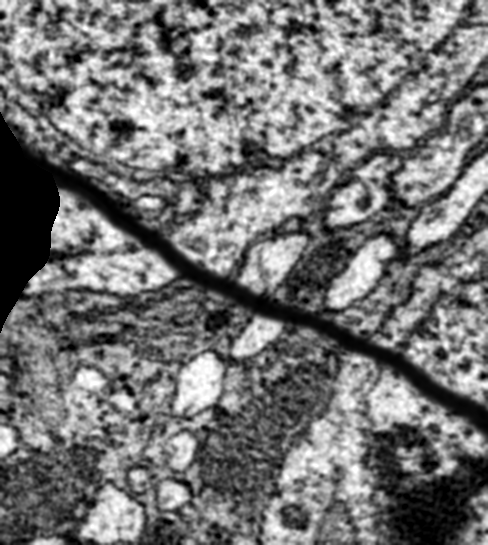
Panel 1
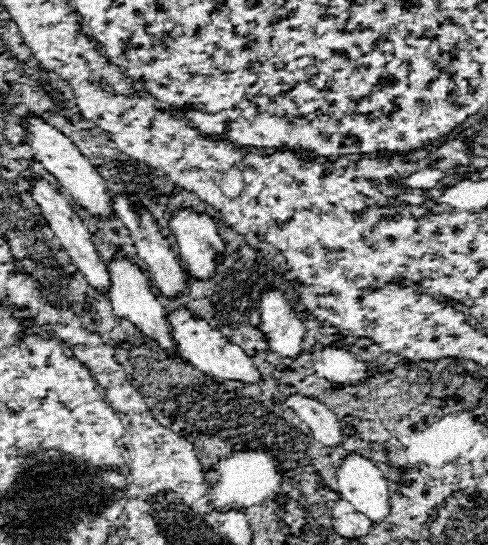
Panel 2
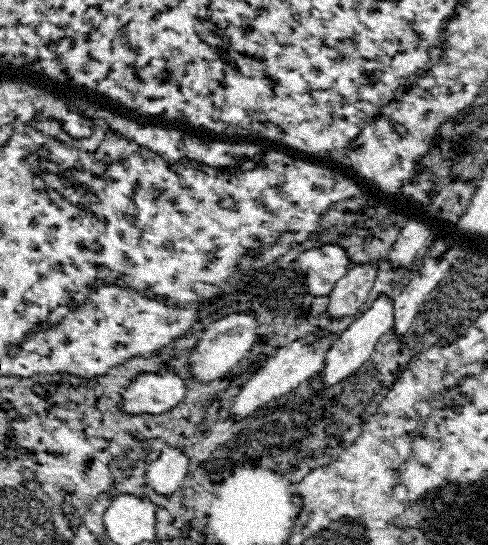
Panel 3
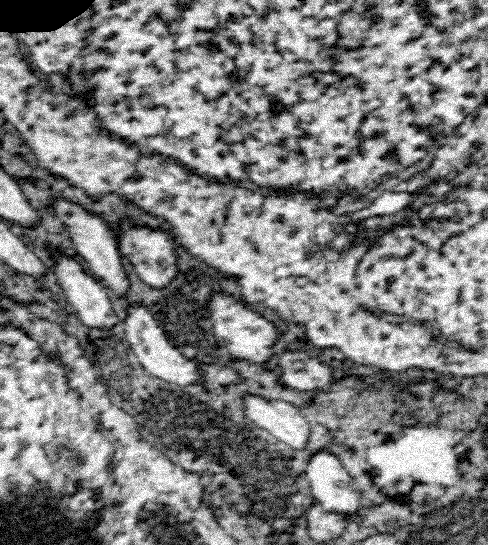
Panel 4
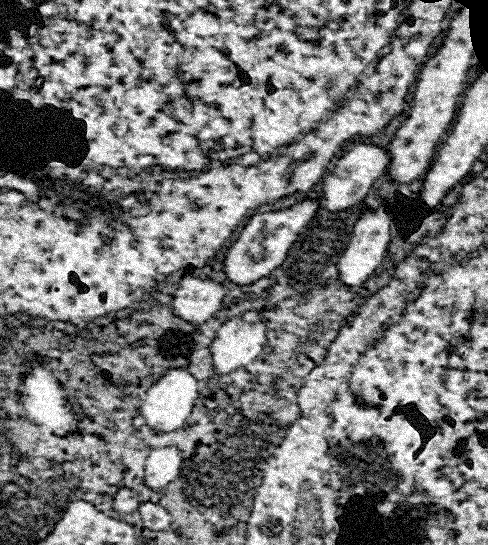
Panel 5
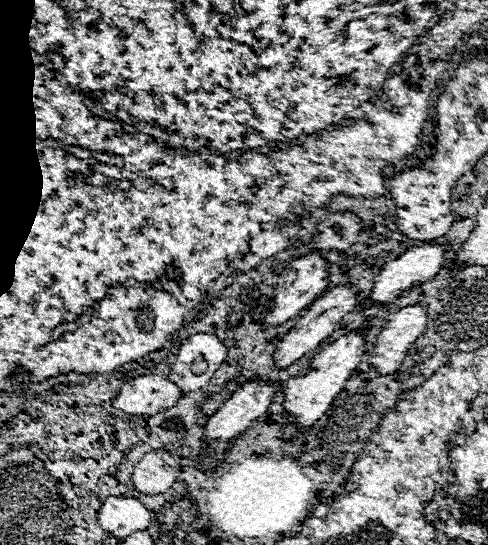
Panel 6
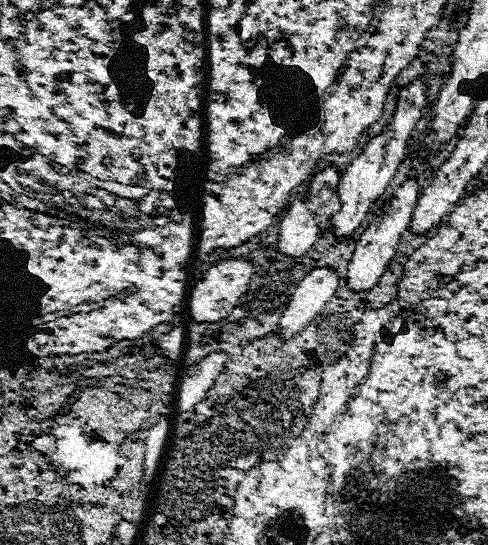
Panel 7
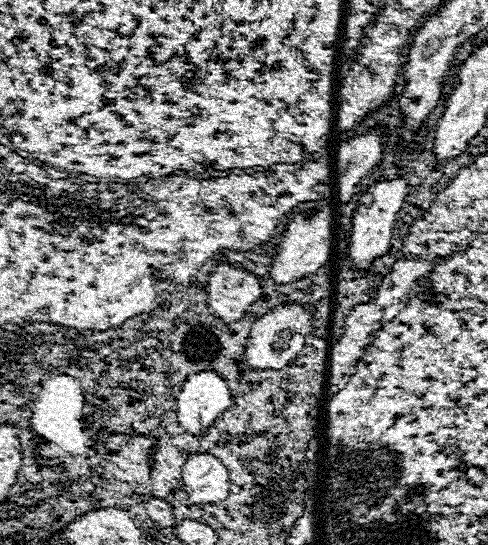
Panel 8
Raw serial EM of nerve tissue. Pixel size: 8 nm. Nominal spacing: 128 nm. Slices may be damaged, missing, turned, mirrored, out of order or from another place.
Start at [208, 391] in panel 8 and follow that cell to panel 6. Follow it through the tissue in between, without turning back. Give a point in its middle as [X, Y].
[120, 515]

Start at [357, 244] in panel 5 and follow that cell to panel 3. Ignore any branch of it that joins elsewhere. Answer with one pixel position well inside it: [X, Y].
[290, 367]

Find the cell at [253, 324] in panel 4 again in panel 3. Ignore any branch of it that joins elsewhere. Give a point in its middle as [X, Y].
[231, 339]

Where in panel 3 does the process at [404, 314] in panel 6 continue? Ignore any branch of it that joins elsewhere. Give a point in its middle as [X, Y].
[440, 257]

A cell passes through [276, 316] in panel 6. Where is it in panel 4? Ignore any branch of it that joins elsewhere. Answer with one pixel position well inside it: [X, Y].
[151, 254]

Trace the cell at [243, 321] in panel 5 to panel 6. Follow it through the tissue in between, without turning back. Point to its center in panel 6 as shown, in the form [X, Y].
[159, 470]

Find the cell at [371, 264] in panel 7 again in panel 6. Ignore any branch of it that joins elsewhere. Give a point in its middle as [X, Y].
[309, 394]

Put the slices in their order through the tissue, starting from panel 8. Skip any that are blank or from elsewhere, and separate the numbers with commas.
8, 5, 1, 7, 4, 2, 3, 6

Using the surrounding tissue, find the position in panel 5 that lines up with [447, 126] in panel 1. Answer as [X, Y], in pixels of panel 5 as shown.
[412, 113]

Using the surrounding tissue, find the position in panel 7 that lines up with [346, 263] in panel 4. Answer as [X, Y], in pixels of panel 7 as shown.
[137, 256]

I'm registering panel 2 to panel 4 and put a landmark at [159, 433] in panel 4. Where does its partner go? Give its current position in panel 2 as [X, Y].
[187, 422]

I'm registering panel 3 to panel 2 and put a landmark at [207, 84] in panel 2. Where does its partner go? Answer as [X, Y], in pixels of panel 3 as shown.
[297, 128]

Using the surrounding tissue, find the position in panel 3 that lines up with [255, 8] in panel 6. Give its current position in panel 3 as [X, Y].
[229, 22]

